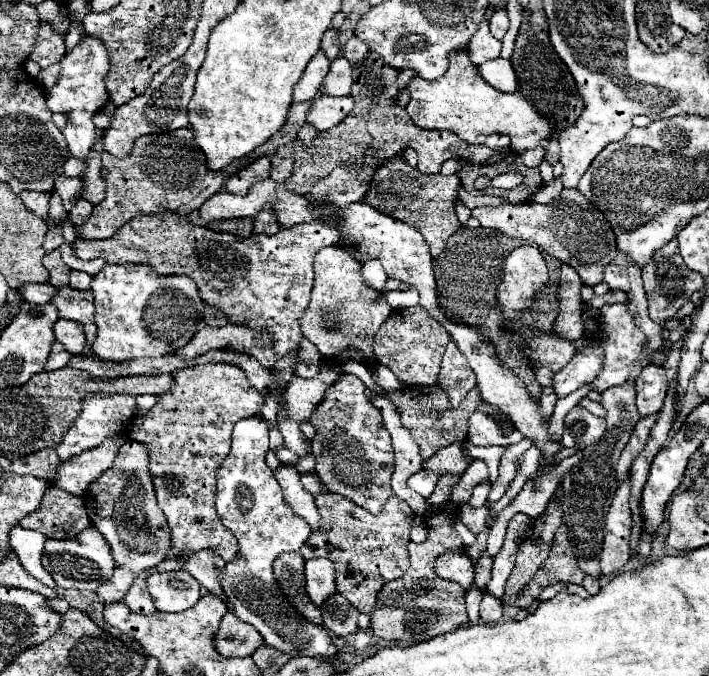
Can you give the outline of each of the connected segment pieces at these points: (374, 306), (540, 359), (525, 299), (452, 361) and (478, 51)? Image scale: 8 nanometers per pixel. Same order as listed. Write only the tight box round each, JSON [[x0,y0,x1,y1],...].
[[300,246,392,364],[528,334,574,386],[498,244,549,326],[438,339,477,408],[468,18,502,64]]

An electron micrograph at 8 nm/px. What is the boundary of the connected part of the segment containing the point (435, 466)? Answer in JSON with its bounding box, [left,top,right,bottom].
[424,442,472,474]

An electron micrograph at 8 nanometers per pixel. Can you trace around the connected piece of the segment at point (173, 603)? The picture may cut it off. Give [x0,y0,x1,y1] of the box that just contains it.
[146,570,200,612]

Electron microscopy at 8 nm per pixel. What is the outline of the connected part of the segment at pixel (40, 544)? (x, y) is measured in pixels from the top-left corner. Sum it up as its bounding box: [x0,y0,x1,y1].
[10,526,56,588]

